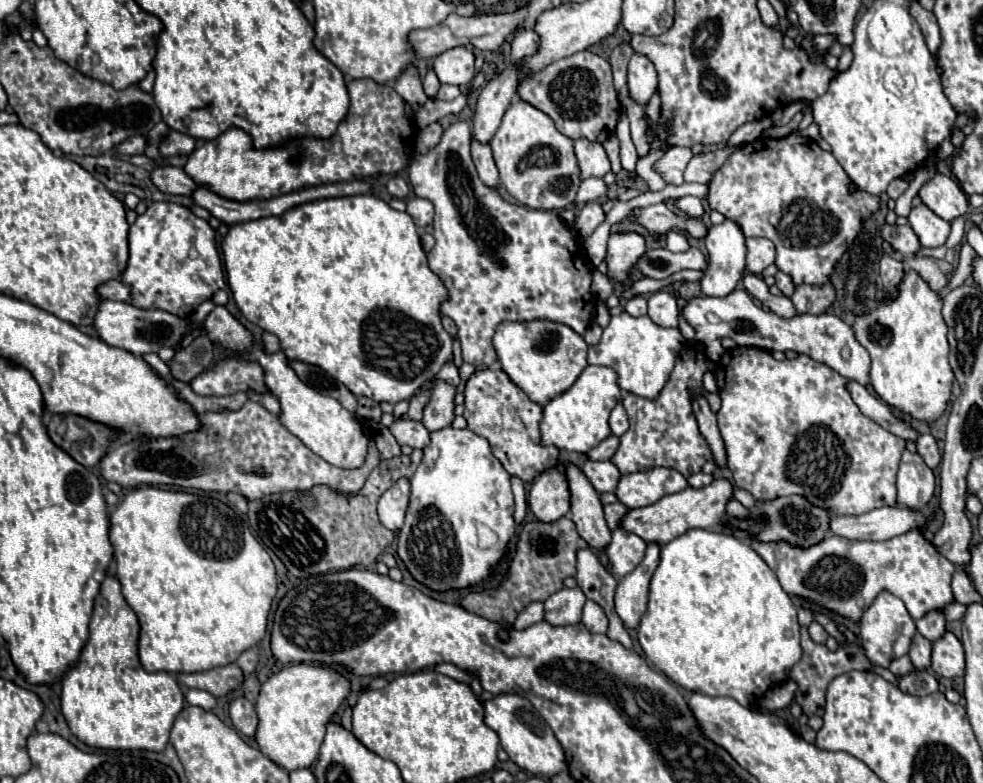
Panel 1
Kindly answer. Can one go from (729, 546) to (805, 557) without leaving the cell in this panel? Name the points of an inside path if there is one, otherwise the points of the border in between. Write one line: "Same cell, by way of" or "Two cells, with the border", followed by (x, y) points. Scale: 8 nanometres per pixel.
Two cells, with the border (728, 530), (732, 536), (746, 541), (750, 545), (750, 548), (776, 573), (782, 588), (791, 595)

